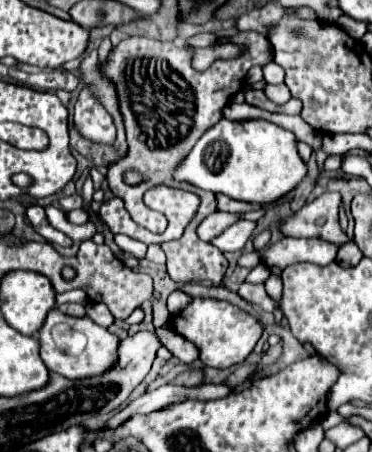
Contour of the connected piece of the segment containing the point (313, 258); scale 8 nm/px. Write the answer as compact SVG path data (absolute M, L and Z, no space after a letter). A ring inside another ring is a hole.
M284 237L282 240L271 244L263 254L261 262L271 270L285 270L291 264L297 262L311 262L317 266L327 266L335 262L337 246L319 238L291 238Z

